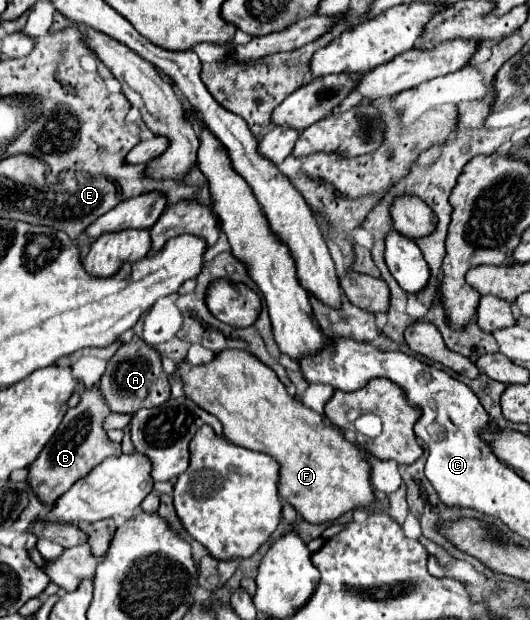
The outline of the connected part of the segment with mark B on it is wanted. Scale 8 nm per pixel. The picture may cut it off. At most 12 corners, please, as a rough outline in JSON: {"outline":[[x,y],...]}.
{"outline":[[84,389],[28,485],[46,507],[102,459],[122,453],[102,429],[110,409]]}

